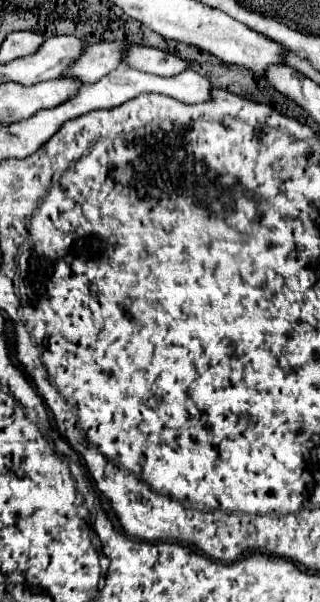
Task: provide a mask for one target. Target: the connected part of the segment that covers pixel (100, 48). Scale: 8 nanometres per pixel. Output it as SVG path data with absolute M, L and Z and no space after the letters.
M101 41L101 43L93 43L87 45L83 49L83 53L79 55L79 59L75 59L69 69L61 75L61 79L77 79L79 83L93 83L99 81L105 73L111 73L113 69L117 69L121 65L121 45L129 45L125 43L115 43L115 41Z

